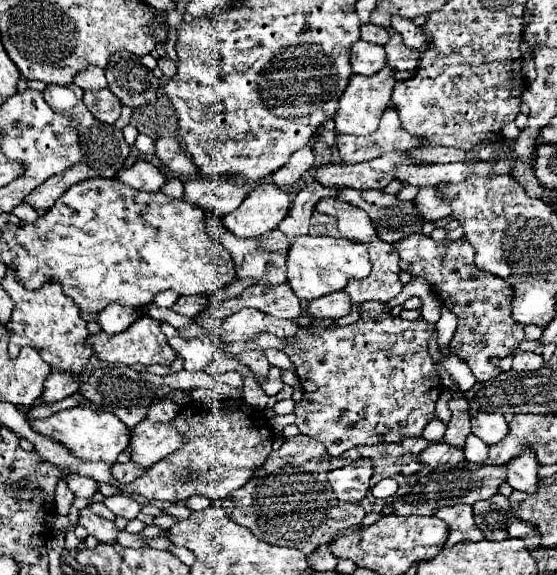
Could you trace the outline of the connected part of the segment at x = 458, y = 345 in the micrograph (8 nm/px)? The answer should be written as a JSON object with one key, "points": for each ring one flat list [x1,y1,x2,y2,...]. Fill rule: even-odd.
{"points":[[409,235,403,243,395,243,395,249,399,251,401,269,425,277,429,285,437,289,441,303,459,317,457,331,451,339,453,353,469,365,479,383,501,375,503,369,499,367,499,361,511,355,523,341,523,325,511,319,511,285,497,275,487,275,487,271,475,267,475,249,465,239,445,245,425,235]]}

